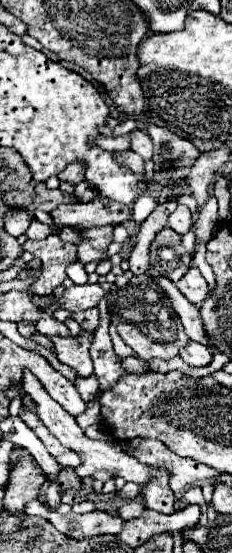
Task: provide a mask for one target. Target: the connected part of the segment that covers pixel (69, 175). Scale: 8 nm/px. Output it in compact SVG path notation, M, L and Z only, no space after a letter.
M79 160L79 162L71 162L61 174L59 174L59 180L61 182L73 182L73 184L79 184L81 180L85 180L85 164Z

